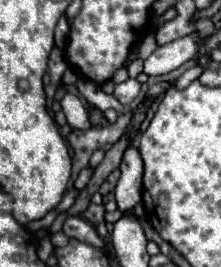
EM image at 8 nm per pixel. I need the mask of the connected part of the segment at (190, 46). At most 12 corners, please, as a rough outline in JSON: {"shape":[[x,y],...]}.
{"shape":[[184,36],[144,60],[148,76],[162,76],[192,60],[202,40]]}

